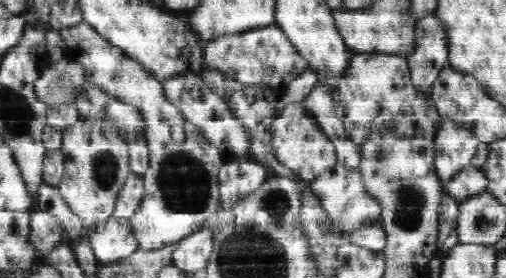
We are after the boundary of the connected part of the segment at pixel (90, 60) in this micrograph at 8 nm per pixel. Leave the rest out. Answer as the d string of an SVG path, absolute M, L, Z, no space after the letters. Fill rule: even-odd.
M87 21L75 26L59 29L63 43L67 46L64 59L82 64L86 80L99 85L101 90L119 99L125 104L134 106L141 112L145 124L145 139L150 152L149 166L144 175L145 194L141 204L130 218L130 225L139 250L160 250L167 244L179 242L185 237L201 229L205 222L212 221L213 214L220 208L220 178L219 171L224 165L219 148L213 147L203 136L201 129L187 121L173 102L164 95L163 84L155 76L145 71L145 68L135 60L127 57L121 48L113 46L101 36ZM173 126L182 126L185 140L177 143L171 137Z

